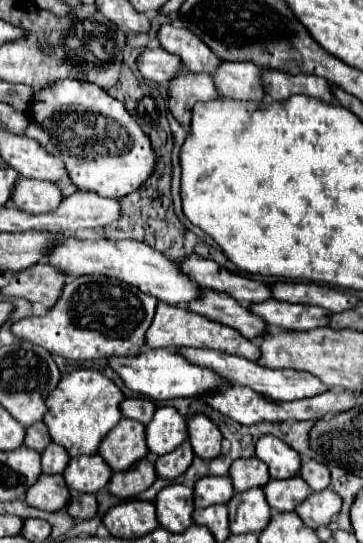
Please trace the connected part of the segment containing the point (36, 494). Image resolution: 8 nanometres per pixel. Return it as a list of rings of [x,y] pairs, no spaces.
[[[41,475],[27,491],[27,503],[43,511],[61,511],[71,501],[69,487],[63,475]]]

